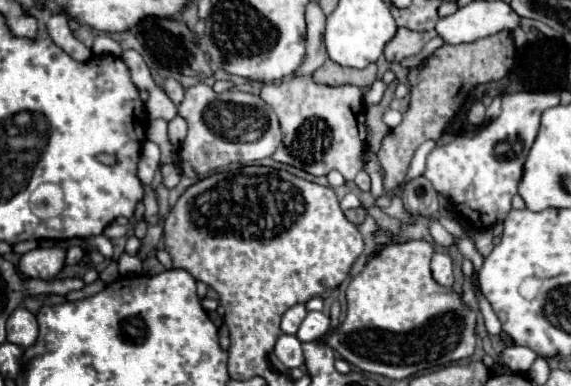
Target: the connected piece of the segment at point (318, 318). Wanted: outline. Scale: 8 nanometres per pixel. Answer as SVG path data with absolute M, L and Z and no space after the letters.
M309 311L297 331L297 339L315 341L315 339L323 337L325 333L329 333L329 317L321 311Z

